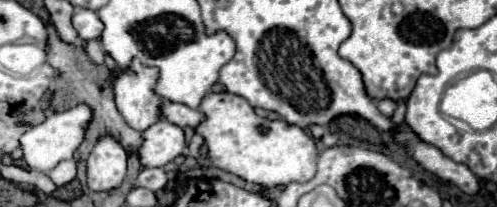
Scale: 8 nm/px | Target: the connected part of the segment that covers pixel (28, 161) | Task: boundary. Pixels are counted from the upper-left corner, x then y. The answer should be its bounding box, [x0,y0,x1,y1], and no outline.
[21,103,93,171]

